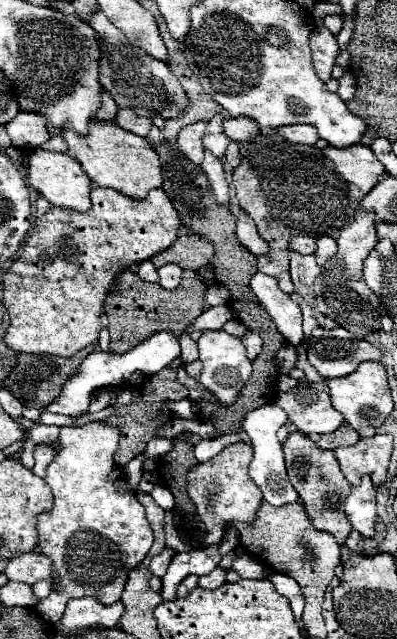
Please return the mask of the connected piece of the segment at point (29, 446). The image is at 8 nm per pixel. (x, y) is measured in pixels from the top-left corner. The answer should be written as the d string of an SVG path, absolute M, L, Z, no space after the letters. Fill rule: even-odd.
M25 434L25 444L23 448L23 454L21 456L21 463L28 469L32 469L34 466L34 456L33 456L33 448L35 446L35 442L30 439L27 434Z

